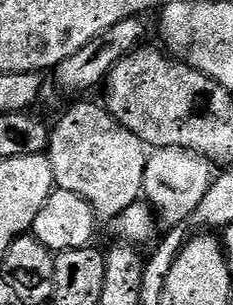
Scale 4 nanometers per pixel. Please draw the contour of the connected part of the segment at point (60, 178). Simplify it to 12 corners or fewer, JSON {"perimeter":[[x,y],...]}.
{"perimeter":[[97,105],[52,128],[56,188],[108,219],[142,200],[149,153]]}

